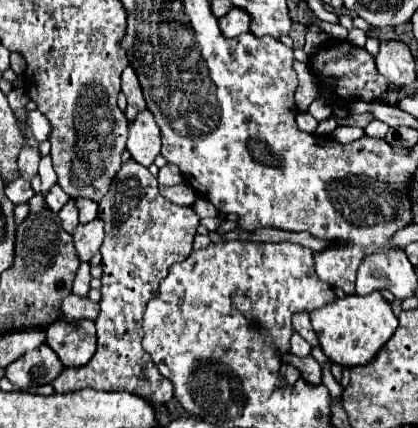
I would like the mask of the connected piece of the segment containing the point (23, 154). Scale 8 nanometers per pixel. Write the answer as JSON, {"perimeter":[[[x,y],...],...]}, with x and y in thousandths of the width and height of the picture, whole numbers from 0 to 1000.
{"perimeter":[[[57,320],[57,343],[53,353],[43,357],[43,400],[48,400],[48,414],[57,423],[77,423],[81,409],[91,409],[91,381],[96,381],[96,353],[72,343],[67,325]]]}

